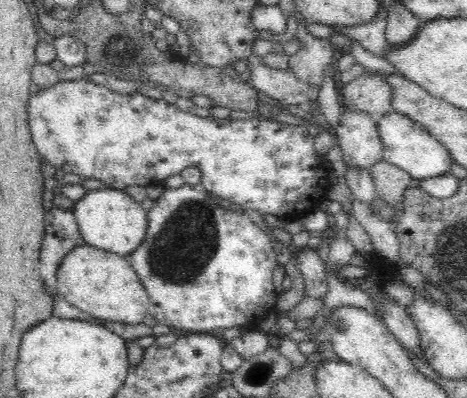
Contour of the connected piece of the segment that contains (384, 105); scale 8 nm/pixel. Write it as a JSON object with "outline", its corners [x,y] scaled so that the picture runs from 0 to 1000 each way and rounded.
{"outline":[[[767,191],[745,211],[728,214],[726,236],[734,271],[745,279],[792,284],[812,296],[839,279],[835,211],[805,191]]]}

